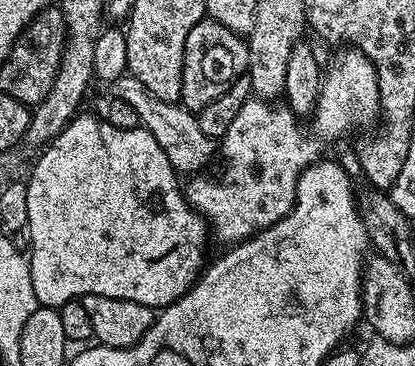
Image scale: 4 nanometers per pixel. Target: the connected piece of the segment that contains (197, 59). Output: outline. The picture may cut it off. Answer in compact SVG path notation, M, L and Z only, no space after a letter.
M206 16L191 32L187 32L187 44L183 52L183 82L181 84L180 105L194 112L207 108L211 100L223 96L239 76L249 68L249 43L240 34L223 28Z

